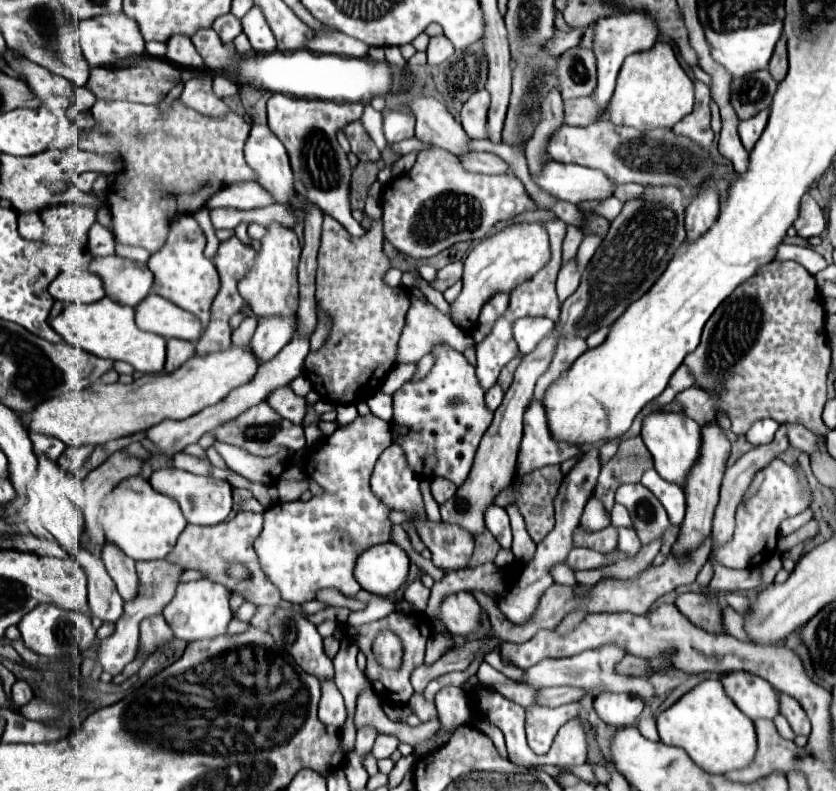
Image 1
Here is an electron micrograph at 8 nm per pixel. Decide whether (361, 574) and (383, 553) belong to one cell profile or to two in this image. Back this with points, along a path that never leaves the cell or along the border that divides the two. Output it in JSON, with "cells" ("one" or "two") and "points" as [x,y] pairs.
{"cells":"one","points":[[375,564]]}

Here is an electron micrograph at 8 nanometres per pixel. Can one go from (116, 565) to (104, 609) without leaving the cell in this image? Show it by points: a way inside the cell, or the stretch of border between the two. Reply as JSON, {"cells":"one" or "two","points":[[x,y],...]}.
{"cells":"two","points":[[101,558],[102,562],[104,562],[106,570],[108,571],[108,574],[116,583],[118,592],[120,593],[120,596],[123,598],[124,602]]}

